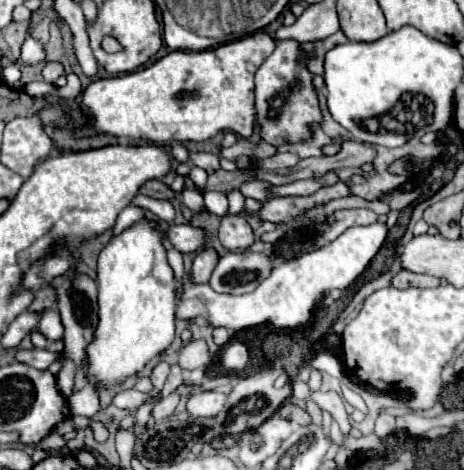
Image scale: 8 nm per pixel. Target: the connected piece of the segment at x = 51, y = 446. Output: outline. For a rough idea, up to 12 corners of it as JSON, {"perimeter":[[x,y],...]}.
{"perimeter":[[49,434],[39,442],[47,452],[59,452],[65,448],[65,438]]}

